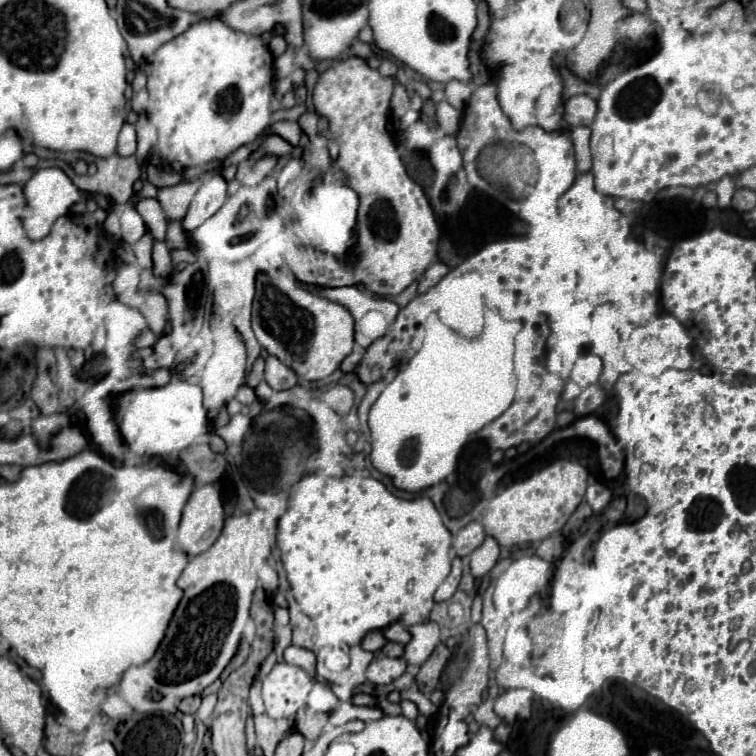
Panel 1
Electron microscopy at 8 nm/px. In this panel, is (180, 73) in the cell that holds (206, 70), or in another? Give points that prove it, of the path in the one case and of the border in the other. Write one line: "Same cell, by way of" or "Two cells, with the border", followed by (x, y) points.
Same cell, by way of (183, 70)

